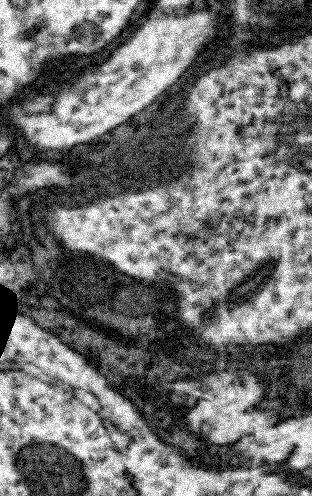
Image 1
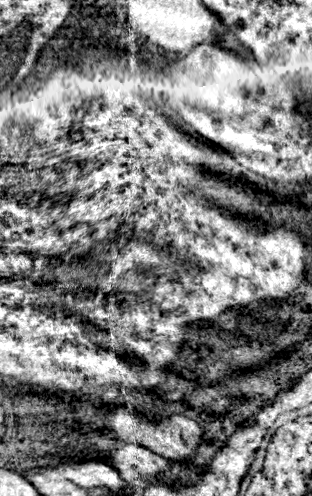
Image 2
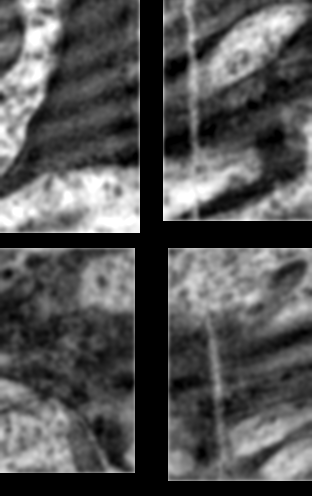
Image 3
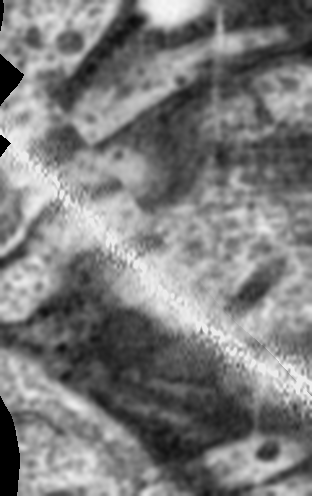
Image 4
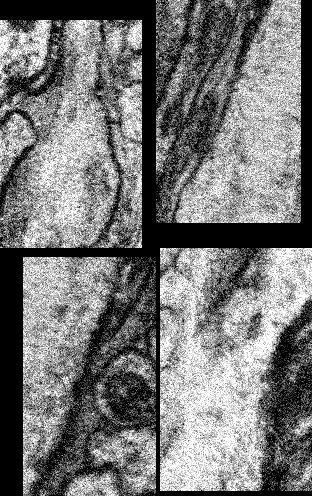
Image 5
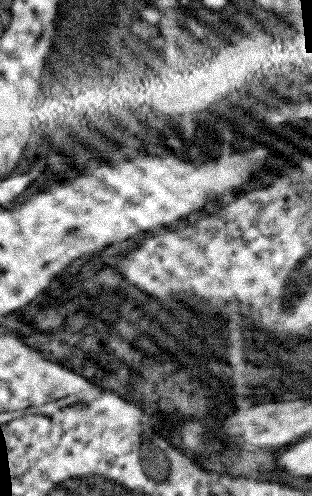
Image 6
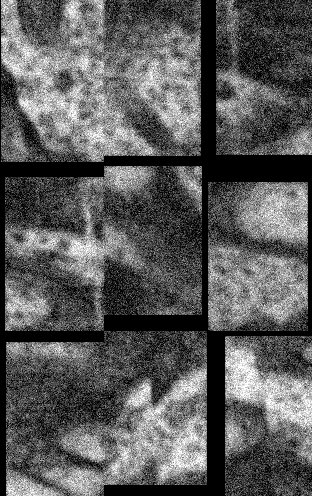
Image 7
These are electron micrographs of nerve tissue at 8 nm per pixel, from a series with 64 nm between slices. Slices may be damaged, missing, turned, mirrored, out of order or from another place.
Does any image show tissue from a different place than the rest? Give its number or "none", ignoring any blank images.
5

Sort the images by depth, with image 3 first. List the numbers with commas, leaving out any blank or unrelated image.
3, 6, 7, 4, 1, 2

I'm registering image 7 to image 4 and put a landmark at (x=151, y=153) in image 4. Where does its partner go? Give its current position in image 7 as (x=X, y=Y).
(x=257, y=194)

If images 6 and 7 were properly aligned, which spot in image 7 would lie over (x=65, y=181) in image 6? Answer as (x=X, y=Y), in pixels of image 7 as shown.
(x=270, y=361)

